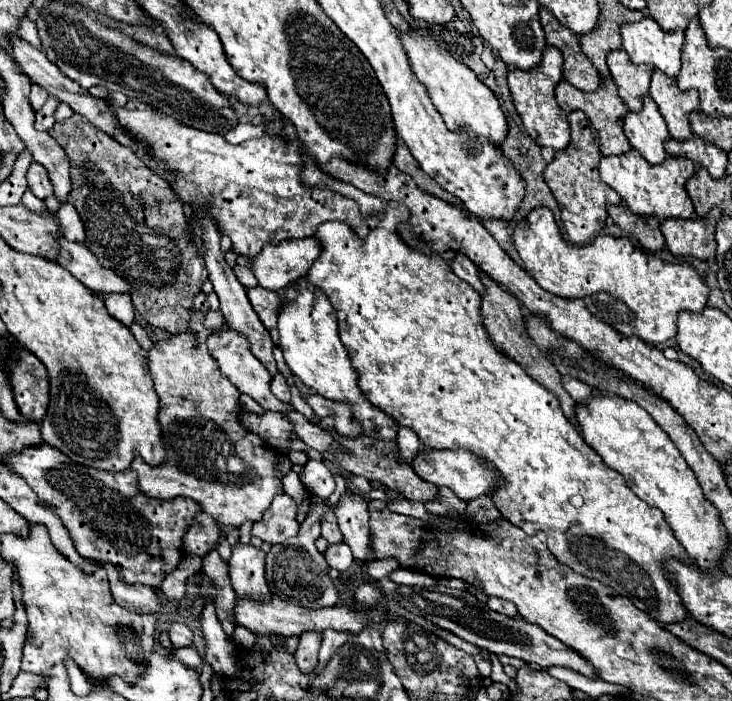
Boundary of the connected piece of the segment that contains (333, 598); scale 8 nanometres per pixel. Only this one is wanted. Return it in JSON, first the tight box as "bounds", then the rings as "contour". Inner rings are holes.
{"bounds":[266,505,338,609],"contour":[[[314,505],[308,513],[304,523],[300,525],[300,533],[284,543],[272,545],[270,553],[266,555],[266,581],[274,597],[280,597],[292,605],[320,609],[338,603],[338,591],[328,577],[328,563],[324,555],[318,553],[314,541],[320,537],[320,521],[324,515],[324,505]]]}

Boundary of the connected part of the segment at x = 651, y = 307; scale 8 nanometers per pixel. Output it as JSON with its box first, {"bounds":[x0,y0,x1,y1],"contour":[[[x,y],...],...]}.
{"bounds":[514,207,708,345],"contour":[[[536,207],[530,211],[528,217],[524,217],[516,229],[514,229],[514,245],[524,261],[526,271],[536,279],[536,283],[546,289],[548,293],[554,293],[558,297],[576,299],[582,297],[586,301],[586,307],[590,313],[606,321],[610,327],[620,331],[622,335],[636,335],[646,343],[660,345],[668,339],[672,339],[678,331],[678,311],[702,311],[708,301],[708,285],[698,275],[698,271],[688,261],[676,261],[666,263],[652,253],[646,253],[644,249],[636,247],[628,237],[612,237],[612,235],[598,235],[594,243],[590,245],[570,245],[564,241],[550,209]]]}

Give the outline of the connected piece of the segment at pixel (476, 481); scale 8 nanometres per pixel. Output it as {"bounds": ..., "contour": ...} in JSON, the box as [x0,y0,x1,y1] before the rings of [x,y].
{"bounds":[412,449,502,501],"contour":[[[420,449],[412,461],[412,467],[416,473],[420,473],[420,477],[424,477],[424,481],[430,481],[432,485],[444,485],[448,489],[454,491],[456,497],[470,501],[480,497],[482,493],[488,495],[488,489],[492,489],[492,485],[502,485],[502,477],[498,473],[494,473],[494,469],[488,469],[488,465],[480,465],[480,461],[476,461],[476,457],[472,457],[472,453],[464,453],[460,451],[444,451],[444,449]]]}

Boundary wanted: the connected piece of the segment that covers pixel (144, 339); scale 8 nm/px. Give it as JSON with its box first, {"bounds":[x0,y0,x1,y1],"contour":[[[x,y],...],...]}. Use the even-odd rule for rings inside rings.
{"bounds":[130,323,154,351],"contour":[[[132,323],[132,325],[130,325],[130,331],[132,331],[132,335],[136,337],[136,341],[138,341],[146,351],[154,345],[154,341],[148,337],[148,333],[146,333],[138,323]]]}

